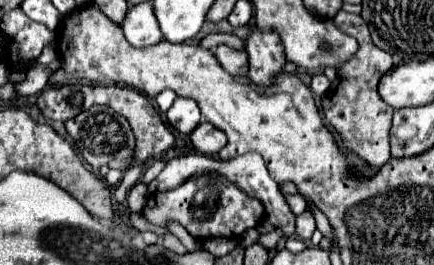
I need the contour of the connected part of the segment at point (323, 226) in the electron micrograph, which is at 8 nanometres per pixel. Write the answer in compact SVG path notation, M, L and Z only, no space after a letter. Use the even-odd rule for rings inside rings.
M314 211L314 217L316 217L316 227L318 227L318 231L320 231L326 239L332 240L332 248L334 248L334 233L332 233L332 227L330 227L328 219L326 219L320 211Z

